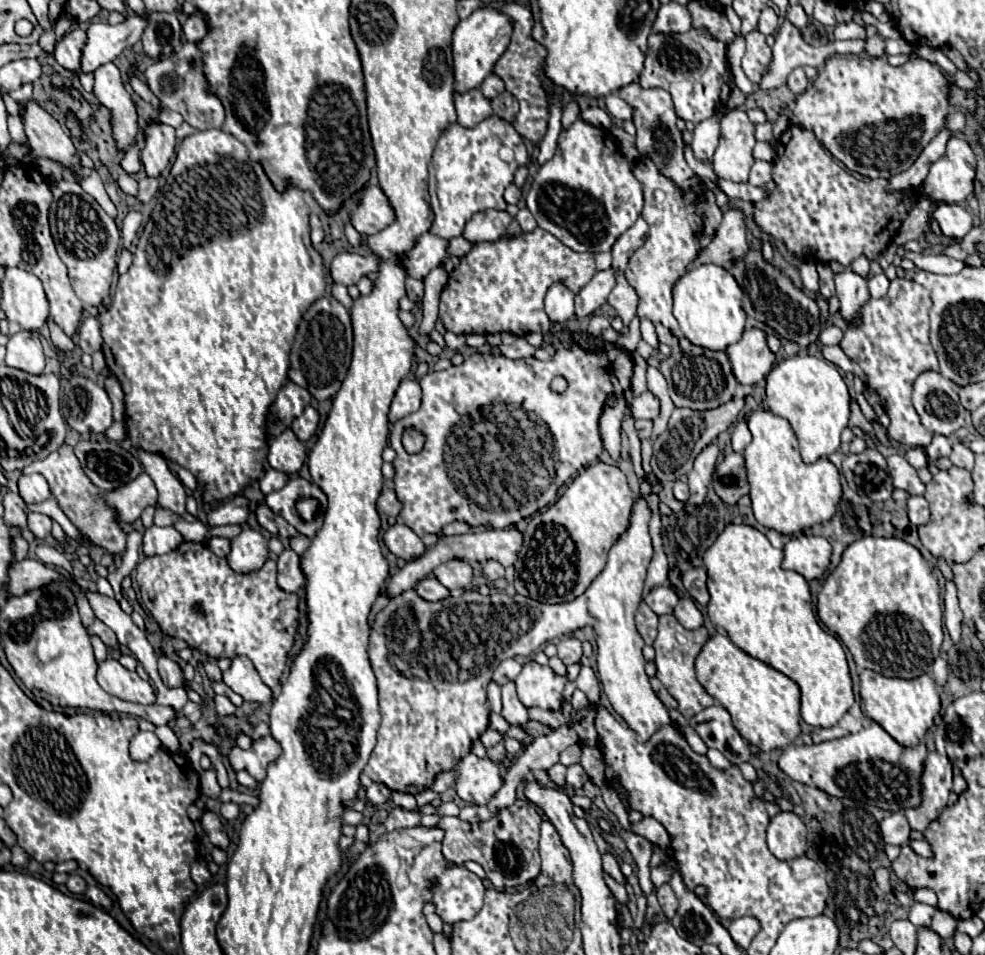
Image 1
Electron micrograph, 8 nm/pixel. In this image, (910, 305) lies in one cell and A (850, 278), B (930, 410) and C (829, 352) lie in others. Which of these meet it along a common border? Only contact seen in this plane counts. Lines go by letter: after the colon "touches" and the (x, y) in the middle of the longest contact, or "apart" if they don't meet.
A: touches (858, 310)
B: touches (914, 406)
C: touches (855, 362)

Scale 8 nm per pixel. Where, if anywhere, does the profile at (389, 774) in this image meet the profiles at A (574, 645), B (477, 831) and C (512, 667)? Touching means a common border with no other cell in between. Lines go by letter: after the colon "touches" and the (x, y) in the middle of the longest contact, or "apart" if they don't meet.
A: touches (564, 636)
B: apart
C: touches (500, 662)

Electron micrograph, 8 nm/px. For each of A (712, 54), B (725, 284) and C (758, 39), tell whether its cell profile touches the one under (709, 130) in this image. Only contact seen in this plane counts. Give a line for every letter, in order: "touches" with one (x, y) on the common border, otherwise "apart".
A: touches (704, 119)
B: apart
C: apart

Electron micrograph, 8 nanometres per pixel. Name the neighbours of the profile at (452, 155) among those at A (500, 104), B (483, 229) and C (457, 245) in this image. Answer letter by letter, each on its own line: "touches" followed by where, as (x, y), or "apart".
A: touches (502, 118)
B: touches (479, 213)
C: touches (455, 237)

